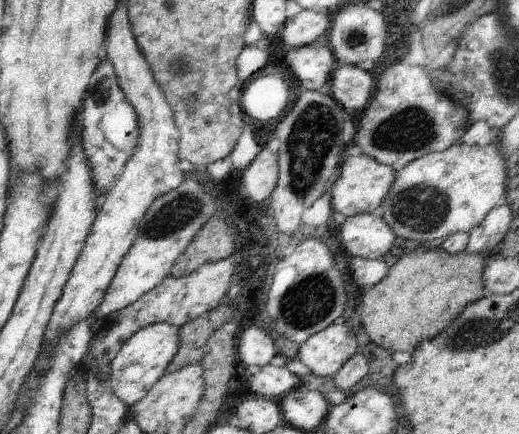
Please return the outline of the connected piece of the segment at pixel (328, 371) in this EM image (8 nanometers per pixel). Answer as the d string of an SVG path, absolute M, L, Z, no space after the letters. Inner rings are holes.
M346 321L332 323L328 328L313 334L301 344L296 359L310 368L317 377L336 374L360 347Z

